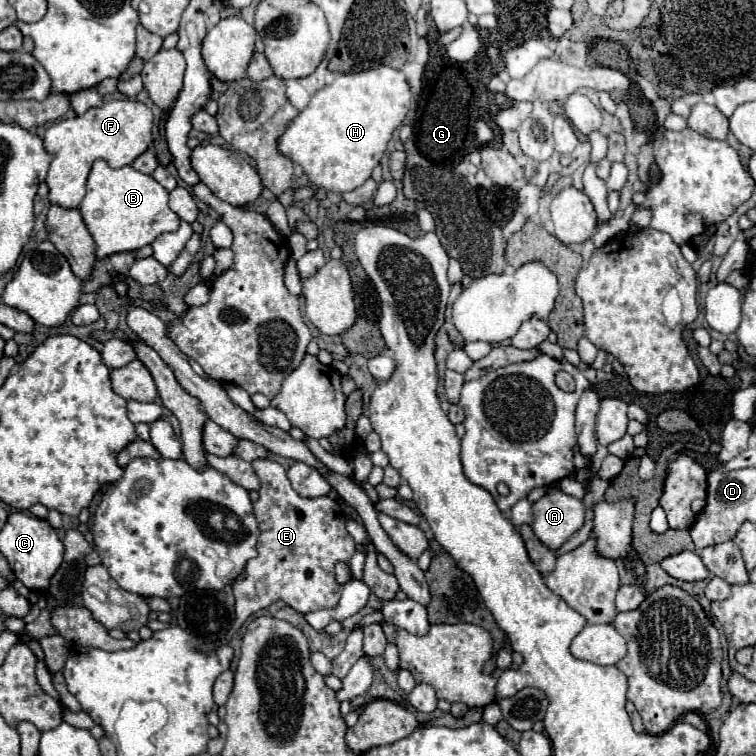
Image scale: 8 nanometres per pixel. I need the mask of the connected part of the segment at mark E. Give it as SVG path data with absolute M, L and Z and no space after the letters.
M256 459L252 461L252 467L260 479L260 499L254 503L254 513L260 525L260 537L258 537L258 557L248 561L246 565L246 577L236 579L232 583L234 597L236 597L236 619L234 619L234 633L240 629L240 625L256 611L270 607L274 601L282 599L286 605L300 613L310 613L318 609L334 607L340 599L340 585L334 581L334 563L336 561L350 561L354 555L356 543L348 535L344 527L344 515L336 501L330 497L316 497L316 499L304 499L300 497L286 477L286 469L272 461L272 459Z

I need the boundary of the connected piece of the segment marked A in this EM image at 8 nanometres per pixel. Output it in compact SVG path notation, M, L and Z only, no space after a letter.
M550 489L542 499L532 505L534 523L532 529L536 537L556 551L564 541L568 541L582 525L586 507L580 499L566 495L564 491Z

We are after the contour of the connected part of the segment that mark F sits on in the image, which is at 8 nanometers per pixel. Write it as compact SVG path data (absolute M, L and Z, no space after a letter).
M110 99L100 107L88 109L84 115L58 121L44 133L44 145L54 155L46 183L50 187L50 203L62 207L78 207L86 195L86 179L96 159L108 161L110 167L132 165L152 145L152 111L136 99Z

